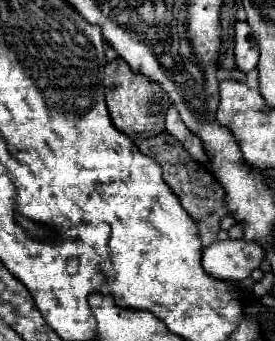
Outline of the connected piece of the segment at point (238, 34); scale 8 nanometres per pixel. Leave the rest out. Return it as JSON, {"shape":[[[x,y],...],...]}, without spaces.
{"shape":[[[237,21],[235,25],[235,65],[239,71],[249,73],[255,69],[259,59],[259,51],[251,33],[251,27],[245,21]]]}

